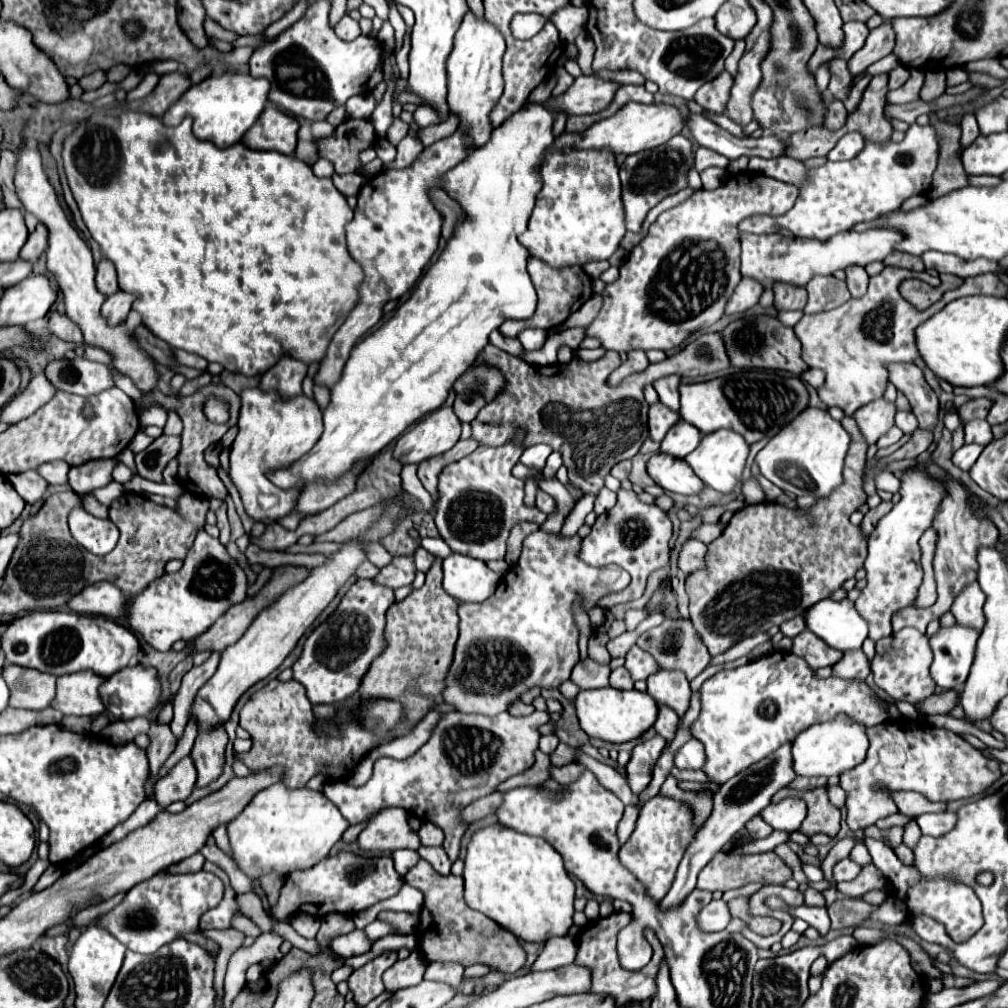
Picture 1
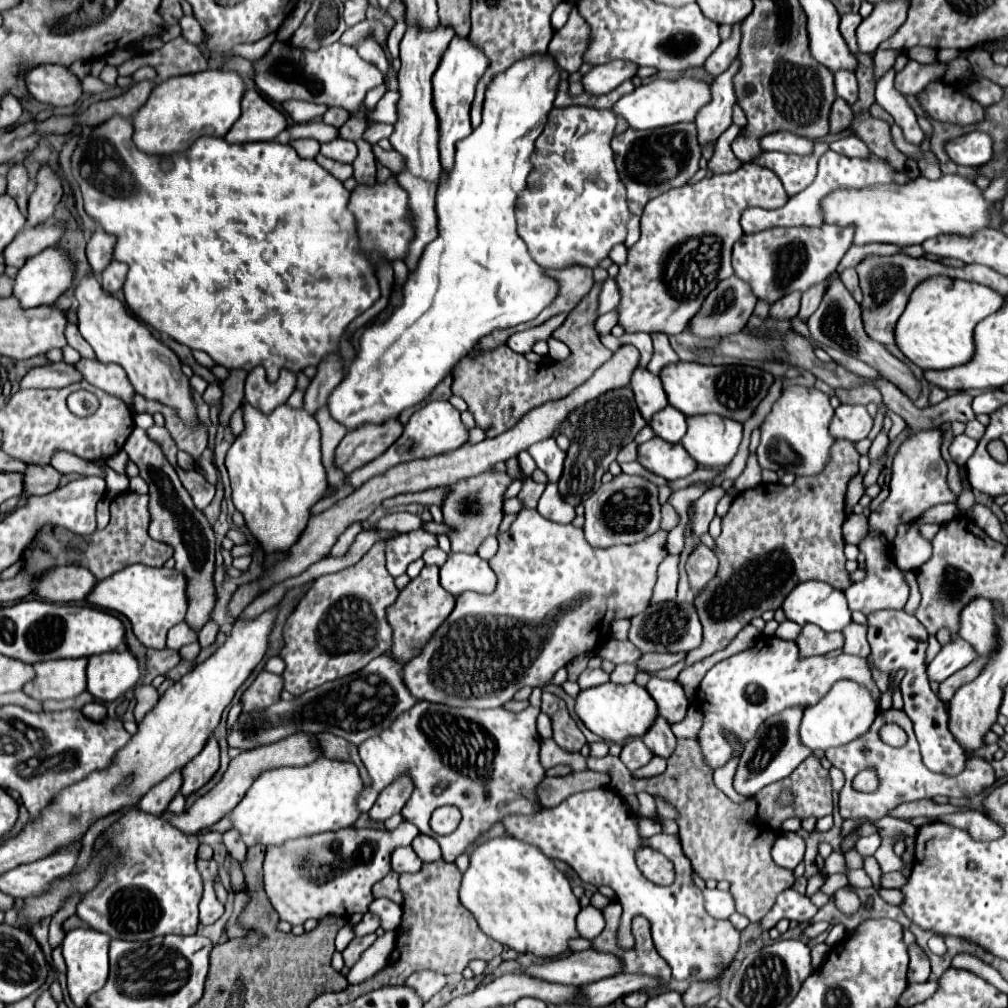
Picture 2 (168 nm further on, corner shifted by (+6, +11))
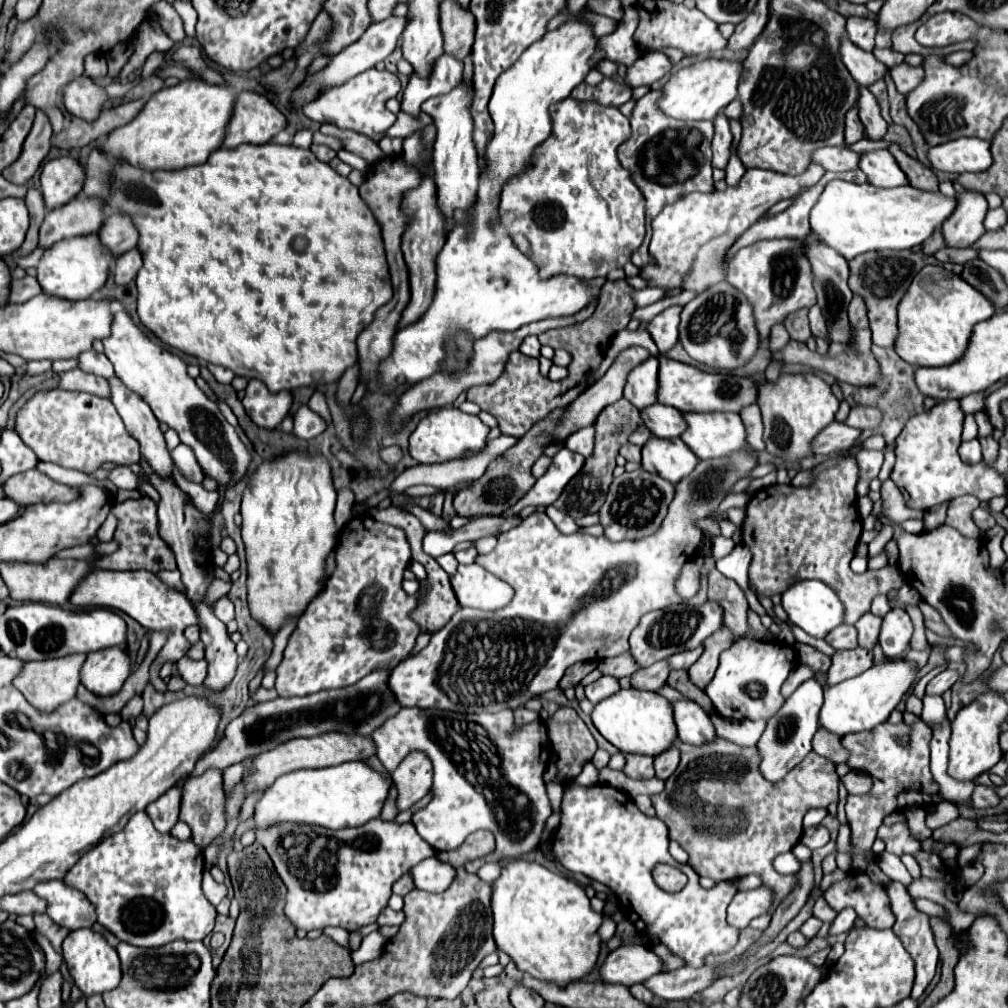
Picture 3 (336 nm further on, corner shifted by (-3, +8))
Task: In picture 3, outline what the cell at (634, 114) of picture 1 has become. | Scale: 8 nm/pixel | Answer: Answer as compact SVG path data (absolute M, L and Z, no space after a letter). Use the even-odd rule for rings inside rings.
M704 58L672 74L672 78L662 90L664 98L658 102L658 106L664 114L678 120L714 120L716 114L722 112L738 96L738 84L742 80L742 74L742 62Z

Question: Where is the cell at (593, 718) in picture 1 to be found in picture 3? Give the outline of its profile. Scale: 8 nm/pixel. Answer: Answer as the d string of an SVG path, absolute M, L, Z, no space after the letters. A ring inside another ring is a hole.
M620 690L614 696L602 700L594 712L592 722L598 728L598 732L614 744L624 754L644 754L644 756L656 756L668 750L668 746L676 744L676 722L672 722L672 702L656 692L646 690Z

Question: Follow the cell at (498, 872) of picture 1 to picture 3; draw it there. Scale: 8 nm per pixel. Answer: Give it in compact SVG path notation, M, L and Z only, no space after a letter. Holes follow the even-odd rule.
M524 860L510 862L502 876L492 884L492 914L494 914L494 940L500 952L508 954L510 960L518 966L520 972L530 974L532 978L540 978L544 982L552 982L556 986L568 986L568 982L582 980L596 966L600 956L600 936L598 928L602 924L602 914L590 908L590 900L584 890L552 870L546 870L540 864L528 864Z

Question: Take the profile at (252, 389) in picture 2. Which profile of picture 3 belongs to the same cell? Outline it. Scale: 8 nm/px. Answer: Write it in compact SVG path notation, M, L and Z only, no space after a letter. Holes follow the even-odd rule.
M250 380L242 404L244 404L246 414L252 418L256 426L274 430L288 416L290 406L292 406L292 396L290 392L272 394L268 392L264 382Z

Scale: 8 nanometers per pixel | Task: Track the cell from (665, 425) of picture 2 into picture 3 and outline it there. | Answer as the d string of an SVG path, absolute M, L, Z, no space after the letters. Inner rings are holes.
M658 402L648 406L648 410L642 410L640 416L644 418L644 426L658 438L678 438L686 428L684 418L676 408Z

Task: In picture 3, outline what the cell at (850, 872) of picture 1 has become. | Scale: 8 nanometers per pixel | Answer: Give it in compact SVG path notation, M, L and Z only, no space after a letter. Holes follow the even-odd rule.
M818 824L818 826L812 826L812 828L804 830L800 842L802 842L804 846L808 846L810 850L816 850L816 848L822 848L824 844L828 844L828 840L830 840L828 828L822 826L822 824Z

